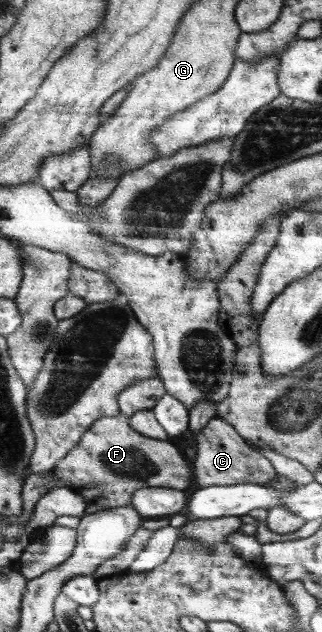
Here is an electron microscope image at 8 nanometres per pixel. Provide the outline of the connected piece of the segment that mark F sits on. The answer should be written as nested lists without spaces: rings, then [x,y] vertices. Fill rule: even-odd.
[[[126,414],[97,420],[68,455],[53,467],[58,480],[70,481],[68,489],[82,497],[86,507],[97,505],[98,511],[122,508],[130,504],[132,494],[144,487],[162,487],[184,491],[190,487],[190,469],[184,465],[180,451],[168,441],[150,439],[130,425]]]

